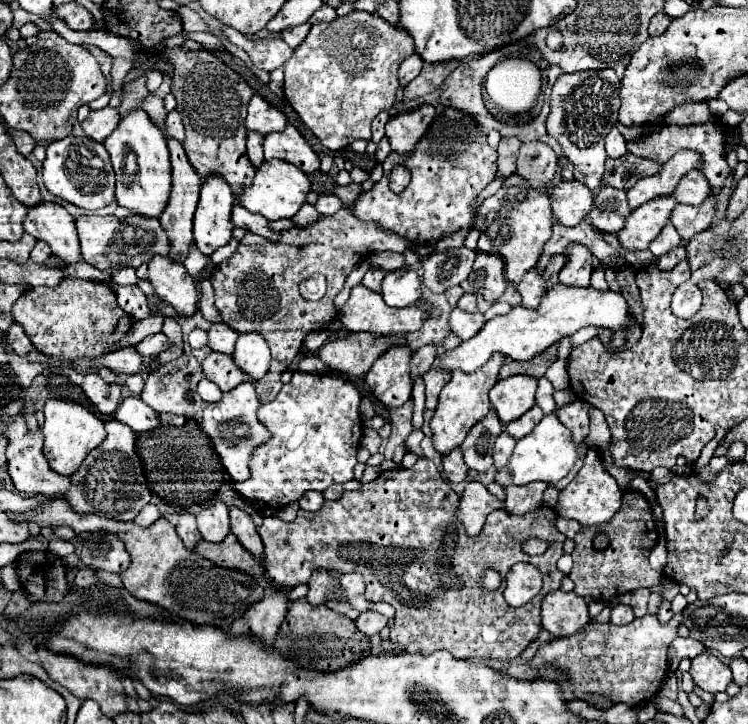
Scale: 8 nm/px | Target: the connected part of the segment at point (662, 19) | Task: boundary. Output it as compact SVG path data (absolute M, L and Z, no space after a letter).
M658 12L658 14L652 18L652 22L650 22L648 34L650 34L650 36L660 36L660 34L666 32L668 24L670 24L670 16L666 16L664 12Z

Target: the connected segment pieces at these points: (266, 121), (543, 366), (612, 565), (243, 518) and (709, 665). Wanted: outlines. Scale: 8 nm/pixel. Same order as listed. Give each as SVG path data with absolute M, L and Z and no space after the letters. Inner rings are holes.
M258 94L252 96L252 100L248 102L248 118L246 118L248 130L254 130L254 132L266 136L270 132L282 132L286 128L286 124L288 124L286 116L280 110L270 106Z
M550 346L546 348L546 352L526 360L526 362L516 362L516 360L506 360L504 366L500 368L500 374L498 374L498 380L504 380L512 374L526 374L526 376L532 376L532 378L542 378L546 374L546 370L550 368L552 362L556 362L558 358L558 346Z
M626 492L622 500L622 508L616 512L616 516L608 524L600 526L582 526L576 534L574 542L576 548L572 552L574 566L570 570L570 578L576 584L574 592L578 596L588 596L592 600L608 600L618 594L634 592L638 588L652 588L660 584L662 574L658 570L652 570L648 564L650 550L654 548L658 540L654 516L646 502L646 498L638 492ZM596 532L606 532L610 536L610 546L602 552L592 548L592 536Z
M232 506L230 508L230 528L232 528L232 534L238 538L238 542L254 558L260 560L262 558L262 552L264 552L264 546L262 546L262 540L260 540L258 532L256 532L256 526L254 526L252 518L244 510Z
M708 652L692 660L690 674L698 688L712 692L712 694L724 692L726 686L732 682L732 672L728 664L722 664L714 654L708 654Z

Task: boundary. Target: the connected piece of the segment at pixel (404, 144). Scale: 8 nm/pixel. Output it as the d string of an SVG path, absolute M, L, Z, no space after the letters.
M422 106L408 114L398 114L386 124L386 138L394 152L408 156L414 152L416 144L428 132L432 120L436 118L436 110L432 106Z

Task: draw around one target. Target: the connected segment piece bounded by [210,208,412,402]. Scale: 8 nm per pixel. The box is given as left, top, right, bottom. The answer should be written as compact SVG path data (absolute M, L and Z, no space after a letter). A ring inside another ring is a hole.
M342 208L334 216L324 216L312 226L296 226L282 232L282 244L270 244L266 240L242 240L236 254L226 262L218 264L210 274L210 282L216 294L216 308L222 322L232 330L260 334L272 352L268 372L254 382L260 402L272 402L282 388L278 380L290 366L290 362L302 350L302 342L310 332L324 330L332 320L338 318L334 306L336 294L344 288L350 270L368 252L404 252L410 248L410 240L386 230L380 224L364 222L354 216L352 210ZM312 274L322 274L328 282L326 296L318 302L308 302L300 296L298 284Z

